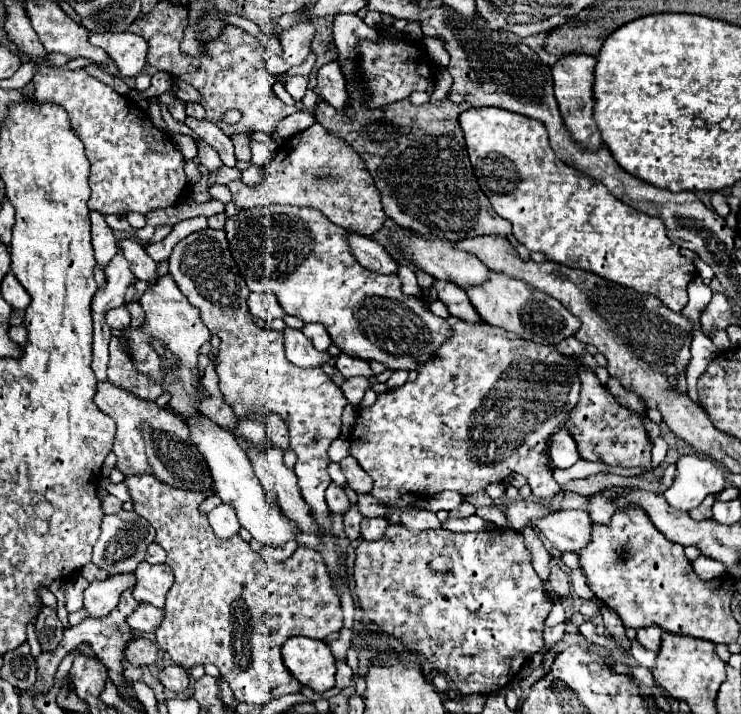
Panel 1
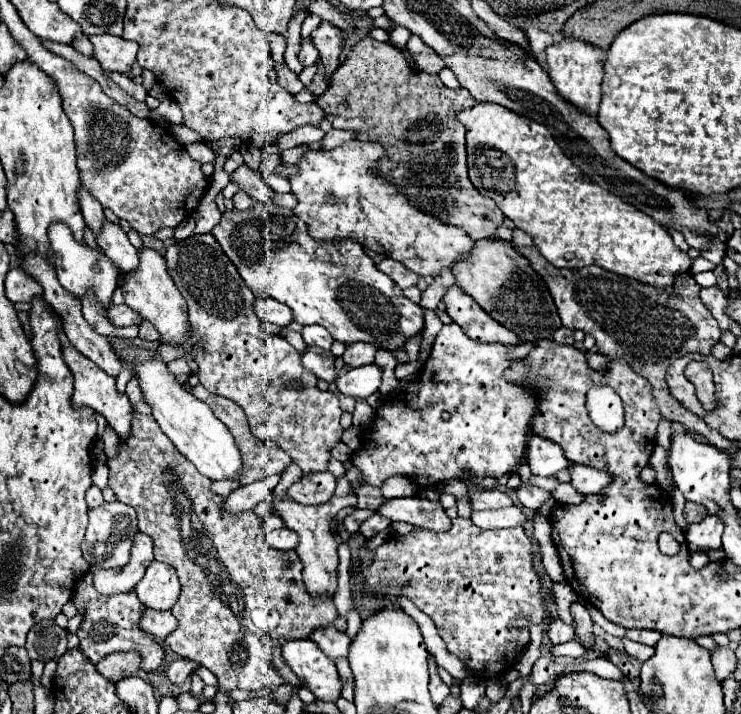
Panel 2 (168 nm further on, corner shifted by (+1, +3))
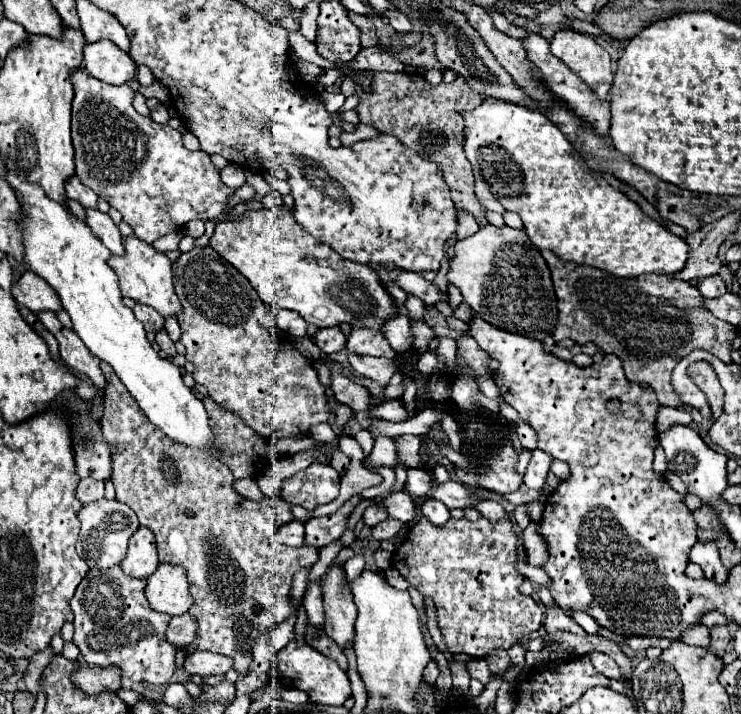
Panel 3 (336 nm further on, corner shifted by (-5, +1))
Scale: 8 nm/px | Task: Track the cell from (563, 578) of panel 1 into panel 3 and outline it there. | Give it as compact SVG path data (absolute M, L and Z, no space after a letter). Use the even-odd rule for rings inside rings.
M590 651L586 653L586 657L590 657L590 661L596 665L596 669L606 675L608 679L618 679L618 681L624 681L626 677L620 673L616 661L612 657L608 657L606 653L600 653L600 651Z

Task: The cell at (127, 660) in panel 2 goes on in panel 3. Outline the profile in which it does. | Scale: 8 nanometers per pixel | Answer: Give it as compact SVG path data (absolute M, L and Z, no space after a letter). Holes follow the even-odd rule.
M116 665L110 667L82 667L72 675L72 681L90 695L102 691L122 689L122 671Z

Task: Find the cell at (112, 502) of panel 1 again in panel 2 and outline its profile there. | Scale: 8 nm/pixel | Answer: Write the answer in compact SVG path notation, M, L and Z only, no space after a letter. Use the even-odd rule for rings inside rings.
M92 485L92 487L86 491L86 503L88 503L88 509L100 507L100 505L104 503L104 499L102 499L102 491L100 491L98 487Z

